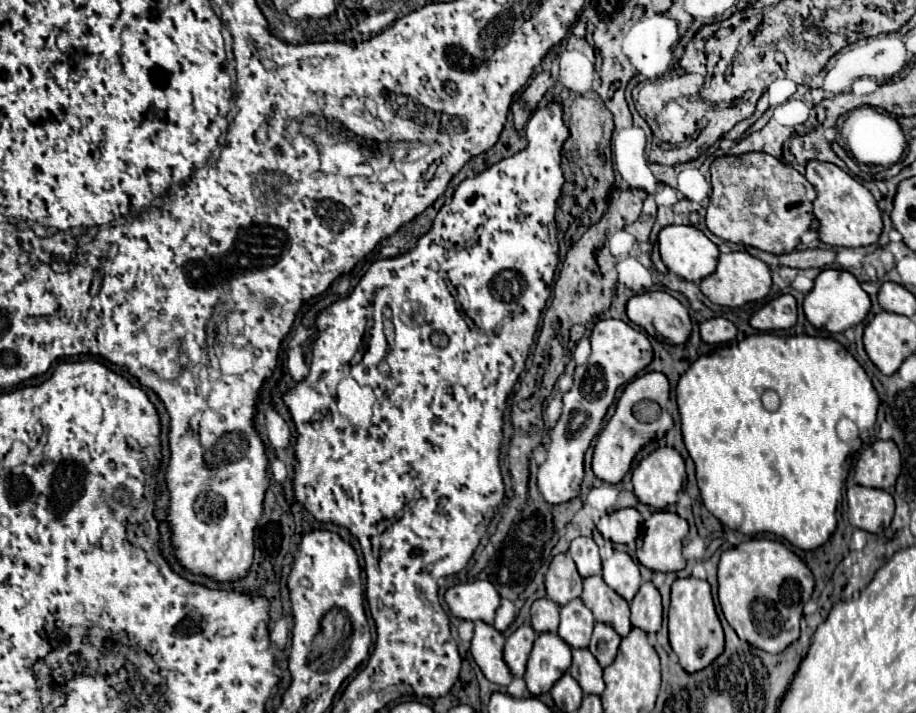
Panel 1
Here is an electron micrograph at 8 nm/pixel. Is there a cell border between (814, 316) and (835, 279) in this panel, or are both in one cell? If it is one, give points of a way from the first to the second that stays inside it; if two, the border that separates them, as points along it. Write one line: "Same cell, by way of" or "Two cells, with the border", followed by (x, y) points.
Same cell, by way of (833, 302)

